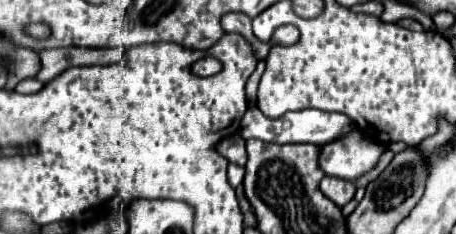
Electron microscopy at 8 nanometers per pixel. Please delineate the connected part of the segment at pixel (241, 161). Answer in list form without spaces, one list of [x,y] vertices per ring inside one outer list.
[[[231,135],[231,137],[224,138],[216,149],[225,159],[229,159],[231,163],[237,163],[241,167],[245,166],[248,160],[246,141],[241,135]]]

